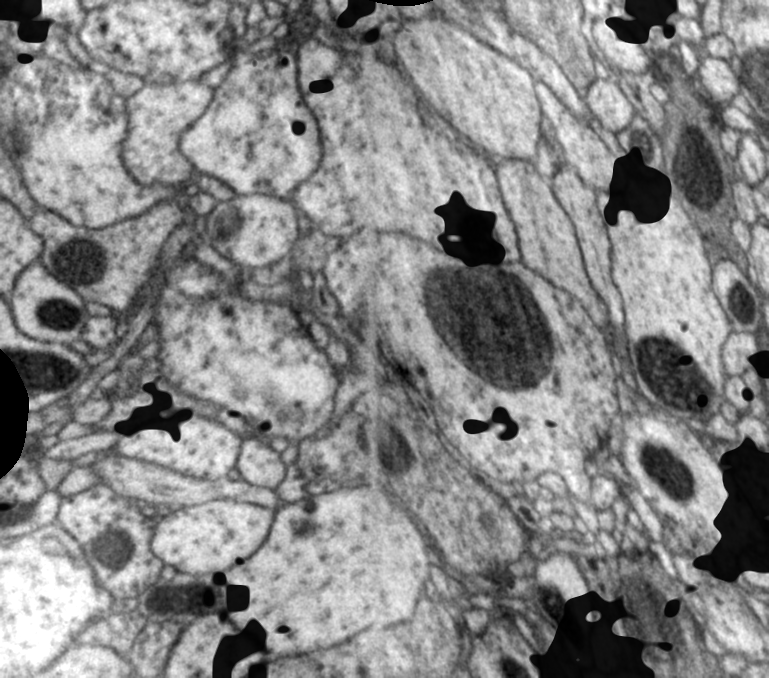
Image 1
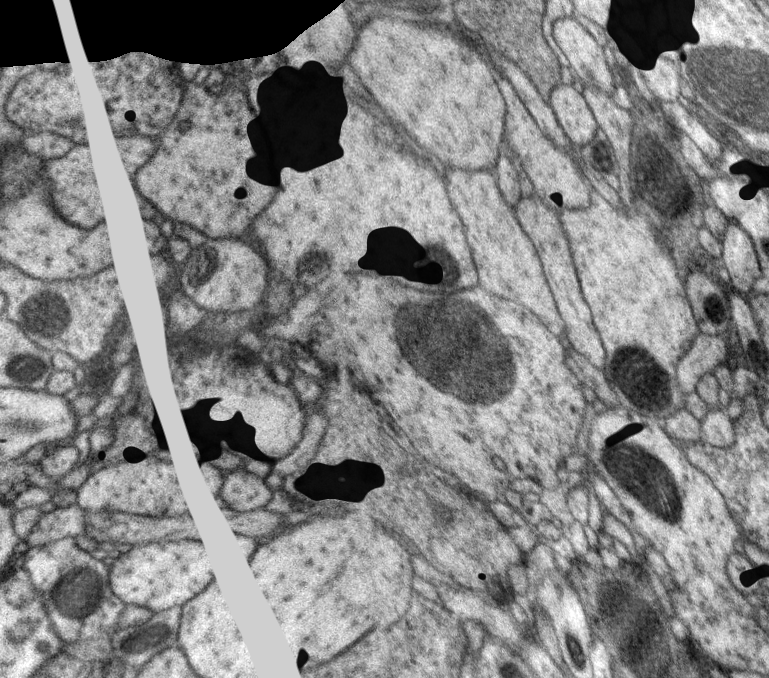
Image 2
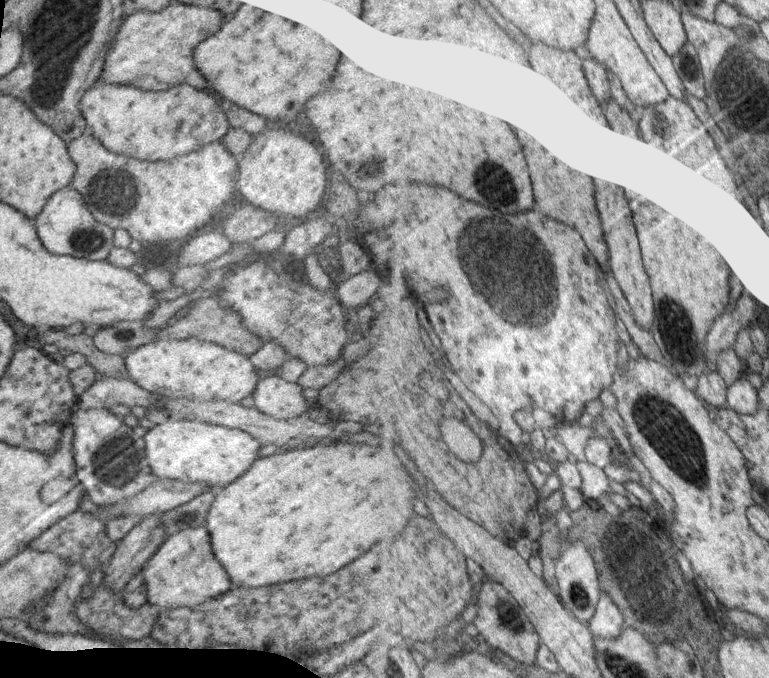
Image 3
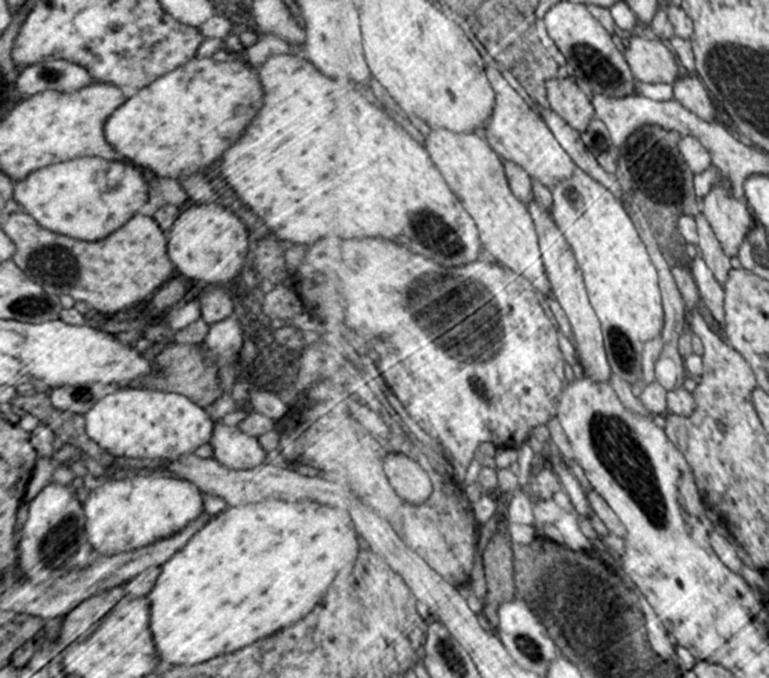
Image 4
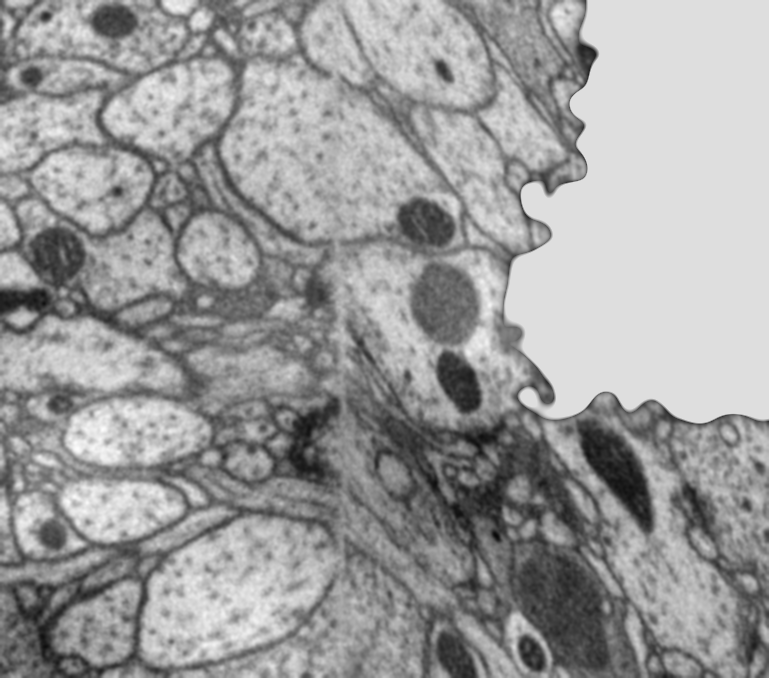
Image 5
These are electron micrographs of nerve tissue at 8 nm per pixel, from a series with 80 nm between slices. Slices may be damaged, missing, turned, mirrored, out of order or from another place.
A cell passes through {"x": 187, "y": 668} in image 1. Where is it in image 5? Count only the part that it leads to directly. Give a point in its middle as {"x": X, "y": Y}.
{"x": 100, "y": 629}

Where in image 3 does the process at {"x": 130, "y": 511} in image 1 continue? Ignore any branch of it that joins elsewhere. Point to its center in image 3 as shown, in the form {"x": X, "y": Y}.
{"x": 110, "y": 459}

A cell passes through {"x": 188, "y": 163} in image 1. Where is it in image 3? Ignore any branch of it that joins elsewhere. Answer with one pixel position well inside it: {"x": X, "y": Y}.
{"x": 150, "y": 51}

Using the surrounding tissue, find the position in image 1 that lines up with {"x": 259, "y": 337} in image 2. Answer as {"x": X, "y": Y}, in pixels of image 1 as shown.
{"x": 285, "y": 301}

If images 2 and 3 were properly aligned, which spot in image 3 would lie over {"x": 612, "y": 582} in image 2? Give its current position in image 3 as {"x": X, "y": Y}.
{"x": 630, "y": 524}

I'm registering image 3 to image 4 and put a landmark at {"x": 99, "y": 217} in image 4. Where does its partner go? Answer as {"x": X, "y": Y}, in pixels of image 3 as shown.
{"x": 170, "y": 145}

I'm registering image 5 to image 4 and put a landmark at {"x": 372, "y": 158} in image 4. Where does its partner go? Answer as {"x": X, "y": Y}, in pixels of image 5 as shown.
{"x": 369, "y": 149}

